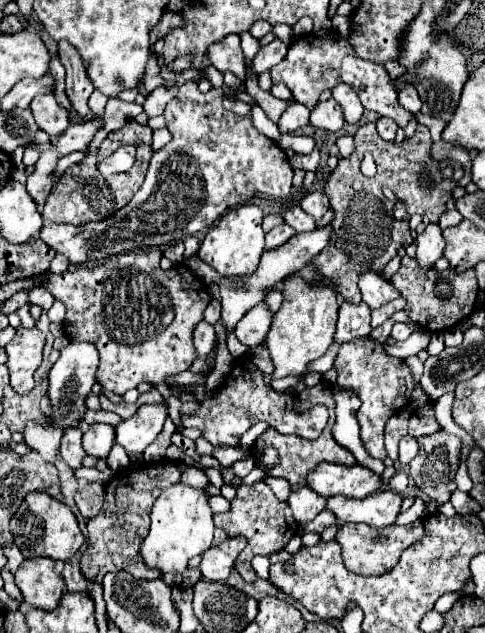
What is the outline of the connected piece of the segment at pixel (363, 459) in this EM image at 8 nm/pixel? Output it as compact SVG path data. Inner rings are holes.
M338 384L332 386L332 394L336 400L336 424L332 428L334 440L338 440L338 444L342 444L346 450L350 450L354 454L354 458L358 460L358 464L370 468L376 474L382 474L386 468L384 460L370 456L360 438L360 424L358 424L356 412L362 406L362 402L358 400L358 394L348 392L348 390L340 388Z

